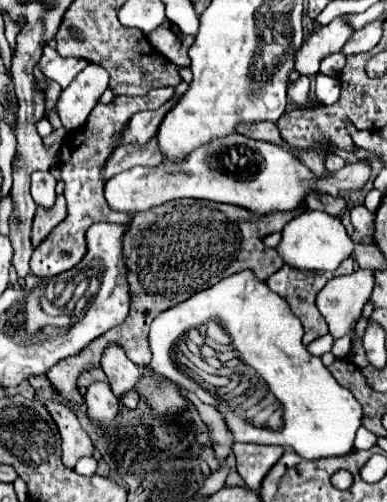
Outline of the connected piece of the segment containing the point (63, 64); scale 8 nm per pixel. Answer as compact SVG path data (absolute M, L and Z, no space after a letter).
M45 46L43 48L43 56L39 60L39 68L41 72L49 78L59 82L61 86L67 86L79 70L83 70L87 66L87 60L79 60L79 58L63 58L57 54L55 48Z

